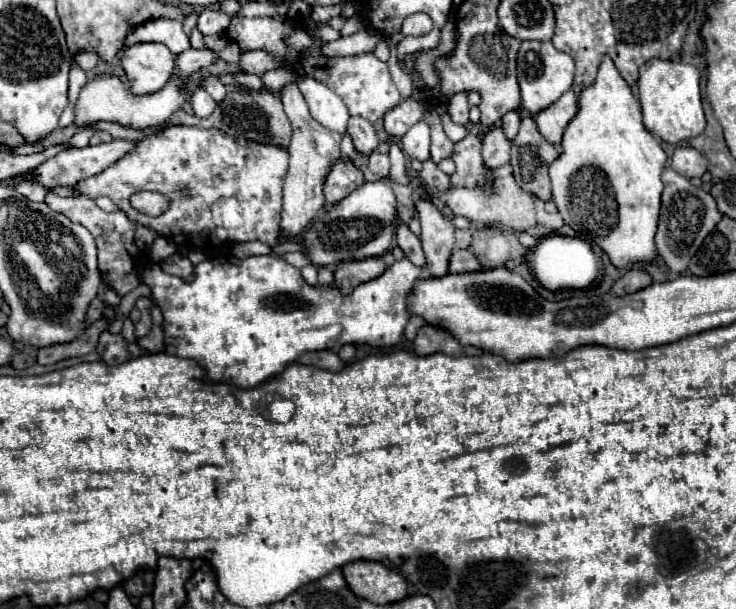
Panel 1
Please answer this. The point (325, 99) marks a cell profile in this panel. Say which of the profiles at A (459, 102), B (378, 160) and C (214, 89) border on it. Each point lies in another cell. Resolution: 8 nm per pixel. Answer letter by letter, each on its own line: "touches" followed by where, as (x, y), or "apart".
A: apart
B: apart
C: apart

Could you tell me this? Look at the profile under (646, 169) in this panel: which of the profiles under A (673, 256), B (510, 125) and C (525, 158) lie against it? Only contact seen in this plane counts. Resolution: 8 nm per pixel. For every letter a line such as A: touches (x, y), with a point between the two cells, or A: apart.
A: touches (659, 211)
B: apart
C: touches (549, 175)

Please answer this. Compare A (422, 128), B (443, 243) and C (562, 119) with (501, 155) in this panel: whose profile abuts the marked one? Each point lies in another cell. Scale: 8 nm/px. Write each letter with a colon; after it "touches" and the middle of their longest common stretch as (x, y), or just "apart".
A: apart
B: apart
C: apart

